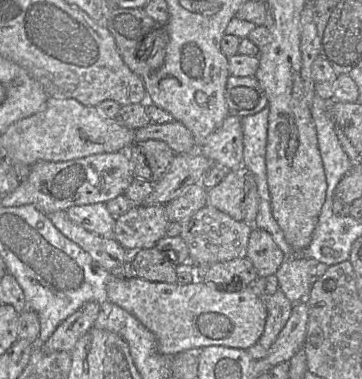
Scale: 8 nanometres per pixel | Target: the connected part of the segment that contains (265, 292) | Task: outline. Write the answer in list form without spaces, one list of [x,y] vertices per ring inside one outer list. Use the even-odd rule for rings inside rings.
[[[275,275],[258,277],[251,287],[267,310],[264,330],[259,340],[246,350],[255,361],[267,356],[291,315],[293,303],[280,290]]]

